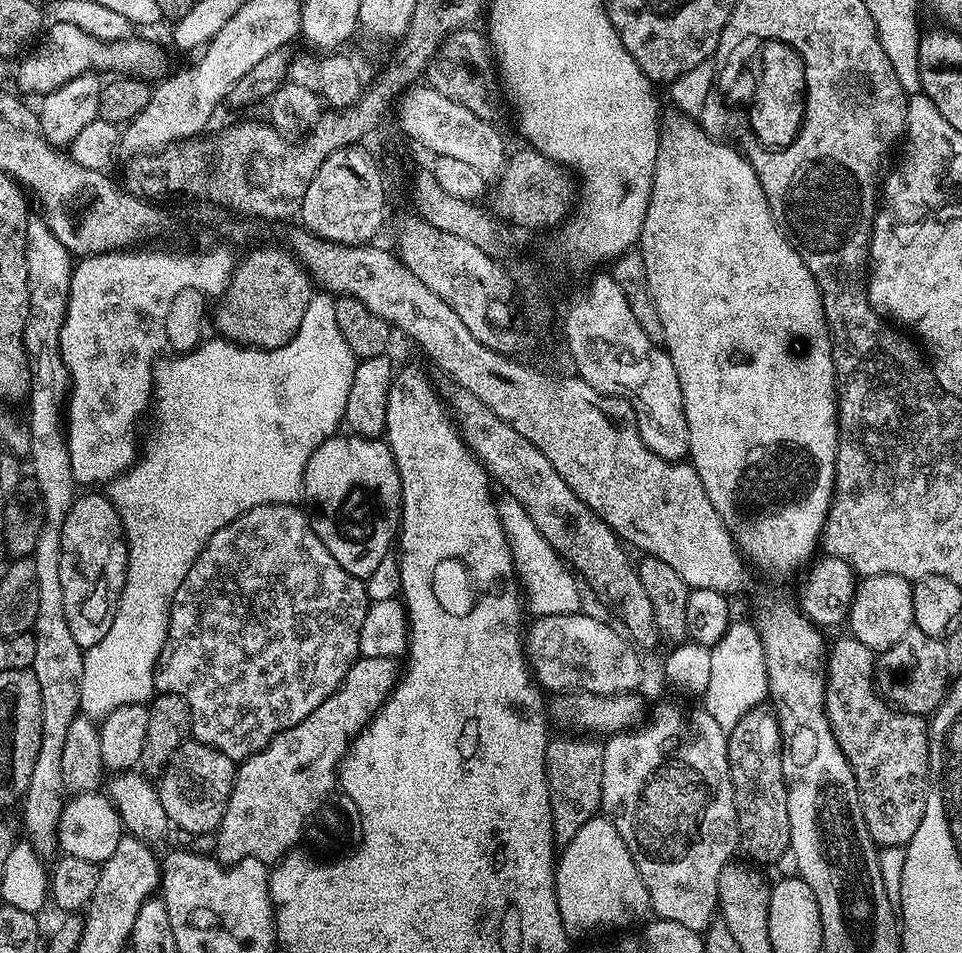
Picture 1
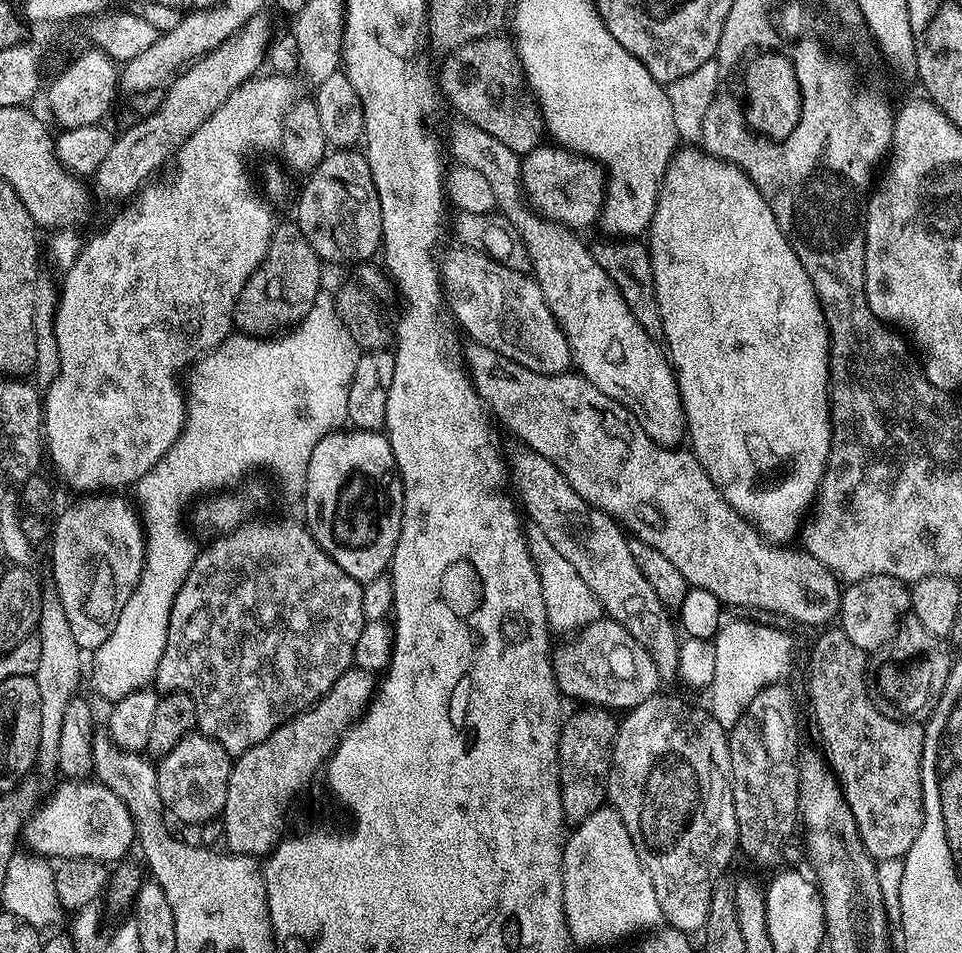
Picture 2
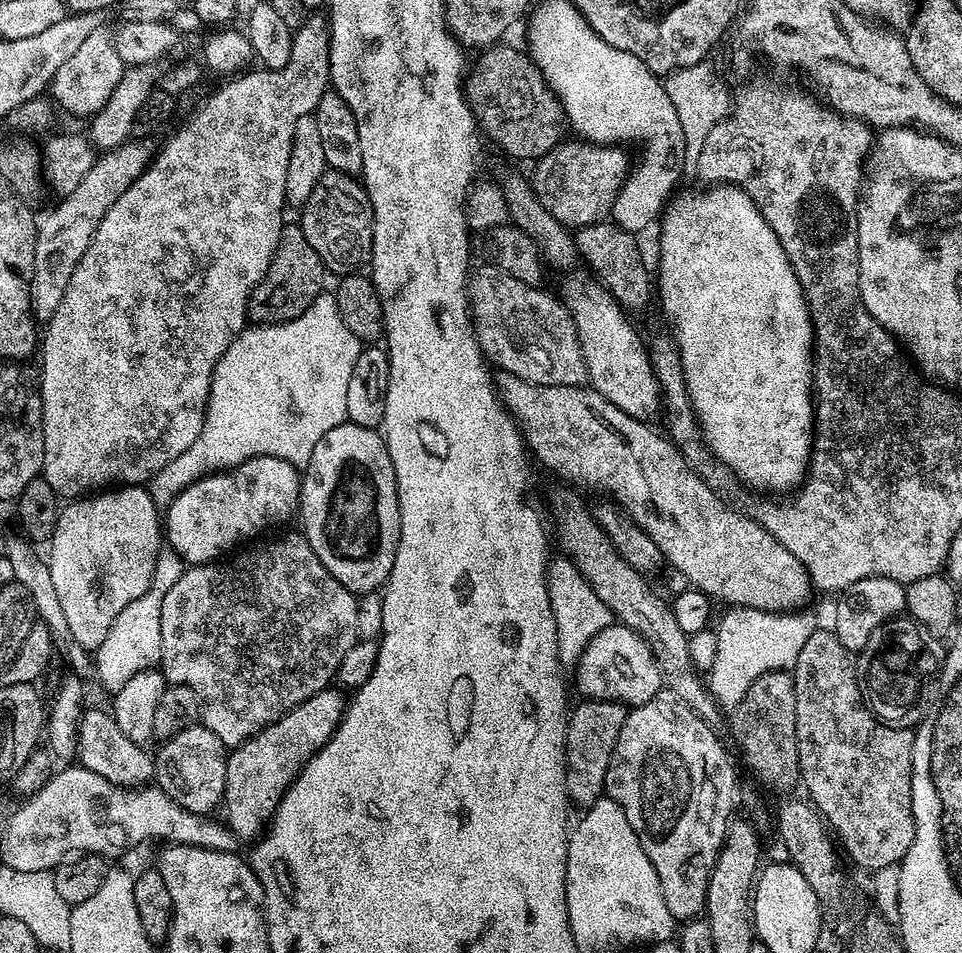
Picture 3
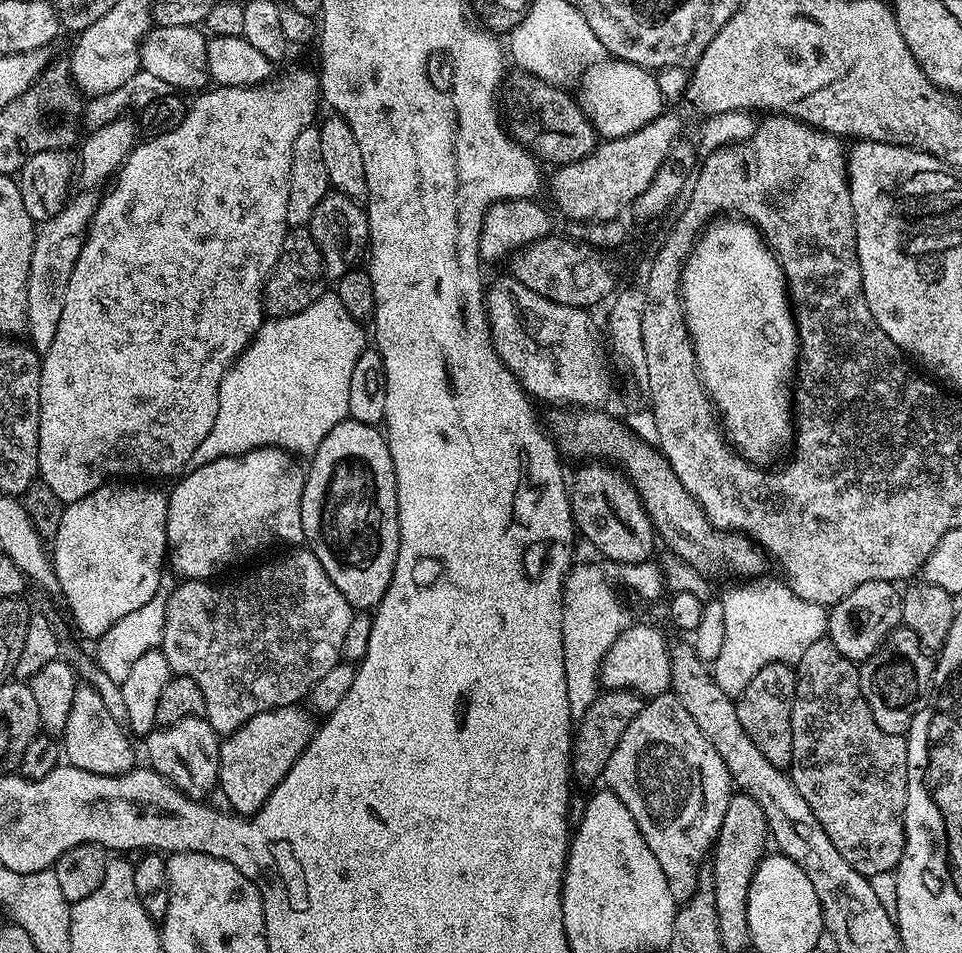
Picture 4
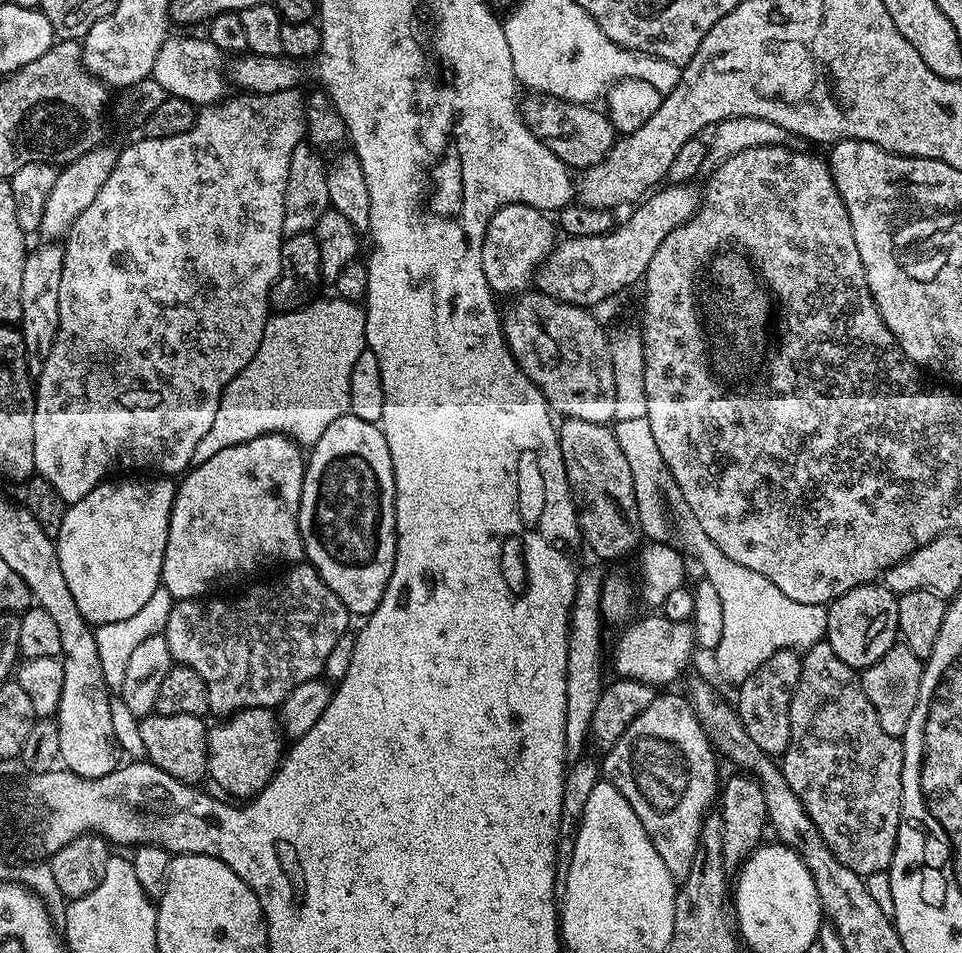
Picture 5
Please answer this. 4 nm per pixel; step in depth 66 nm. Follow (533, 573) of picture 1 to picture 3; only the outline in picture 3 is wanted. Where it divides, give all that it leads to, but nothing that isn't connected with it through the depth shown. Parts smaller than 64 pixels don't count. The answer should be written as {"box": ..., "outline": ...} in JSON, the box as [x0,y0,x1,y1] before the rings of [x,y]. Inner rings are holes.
{"box":[548,558,614,670],"outline":[[[567,558],[549,559],[548,562],[548,593],[550,606],[554,610],[554,622],[558,634],[558,658],[560,666],[565,670],[575,669],[576,663],[582,658],[586,646],[590,646],[592,639],[614,622],[611,610],[598,598],[586,582],[586,578],[571,560]]]}

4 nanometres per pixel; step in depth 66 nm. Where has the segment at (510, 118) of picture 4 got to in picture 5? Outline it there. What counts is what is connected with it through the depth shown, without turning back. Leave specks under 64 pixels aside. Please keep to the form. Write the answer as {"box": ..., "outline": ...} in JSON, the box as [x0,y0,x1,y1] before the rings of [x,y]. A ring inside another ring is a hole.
{"box":[522,94,618,170],"outline":[[[532,94],[529,97],[528,105],[523,105],[522,115],[530,134],[534,134],[546,150],[554,150],[562,163],[573,170],[583,170],[606,159],[618,139],[618,129],[601,109],[599,112],[596,106],[572,104],[569,100],[556,100],[552,96]]]}

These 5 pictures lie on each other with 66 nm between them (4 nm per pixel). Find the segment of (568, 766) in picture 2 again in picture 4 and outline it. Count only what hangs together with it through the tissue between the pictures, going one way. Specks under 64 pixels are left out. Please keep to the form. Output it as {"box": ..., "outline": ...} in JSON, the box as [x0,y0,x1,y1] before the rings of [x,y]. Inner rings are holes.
{"box":[571,688,645,784],"outline":[[[610,688],[601,691],[590,702],[590,710],[582,714],[582,718],[575,725],[572,737],[572,770],[571,775],[580,784],[592,784],[599,781],[606,770],[606,762],[610,754],[614,754],[614,746],[622,738],[626,726],[636,715],[644,709],[645,701],[637,692],[622,690],[621,688]]]}

